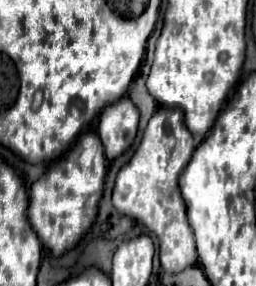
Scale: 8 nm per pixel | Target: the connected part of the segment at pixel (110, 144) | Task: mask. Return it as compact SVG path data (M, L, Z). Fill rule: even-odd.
M123 97L121 101L117 101L117 105L109 105L109 109L101 113L99 137L109 161L117 159L131 147L137 135L137 123L139 111L129 97Z

